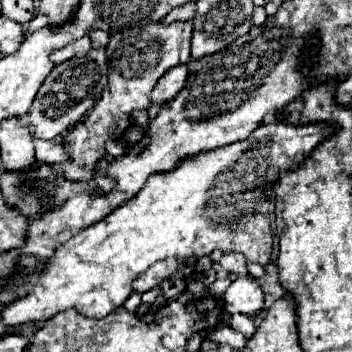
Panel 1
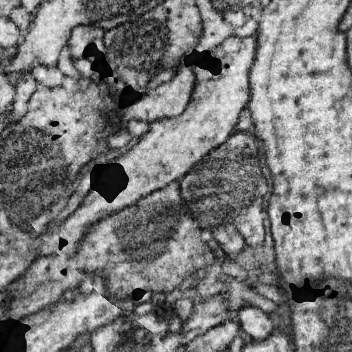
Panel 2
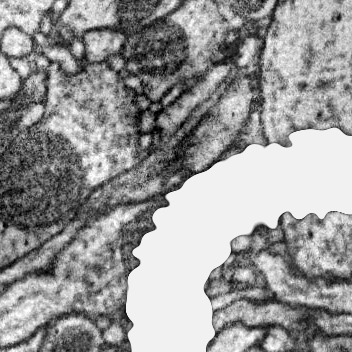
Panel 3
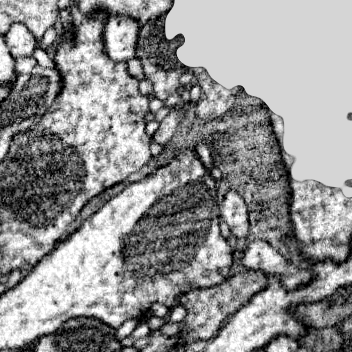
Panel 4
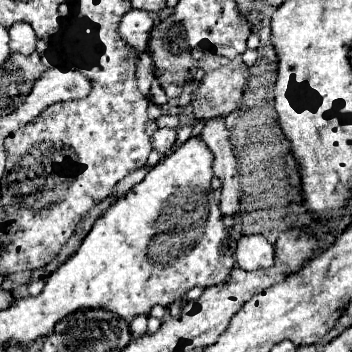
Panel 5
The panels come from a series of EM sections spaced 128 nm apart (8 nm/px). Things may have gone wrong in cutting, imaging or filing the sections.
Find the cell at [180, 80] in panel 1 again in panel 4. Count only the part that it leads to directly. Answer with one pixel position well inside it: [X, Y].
[169, 127]

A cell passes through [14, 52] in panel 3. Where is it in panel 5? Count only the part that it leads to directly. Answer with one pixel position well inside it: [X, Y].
[23, 39]

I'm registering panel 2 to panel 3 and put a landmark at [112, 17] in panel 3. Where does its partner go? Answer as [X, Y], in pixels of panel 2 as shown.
[103, 8]

